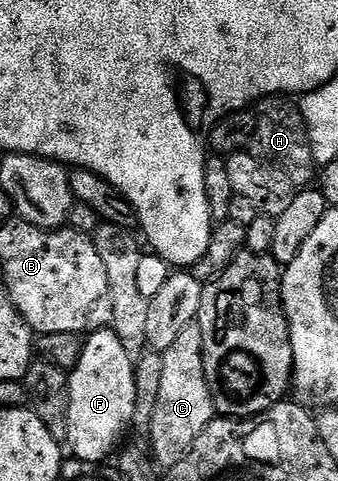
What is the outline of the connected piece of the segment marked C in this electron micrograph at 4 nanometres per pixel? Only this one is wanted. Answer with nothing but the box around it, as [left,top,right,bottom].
[149,327,215,463]

